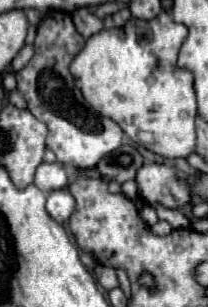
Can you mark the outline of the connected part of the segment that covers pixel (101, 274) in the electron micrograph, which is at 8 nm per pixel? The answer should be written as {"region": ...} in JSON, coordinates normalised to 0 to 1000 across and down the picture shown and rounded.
{"region":[[[457,866],[447,899],[457,899],[457,912],[466,912],[505,945],[543,945],[543,938],[572,932],[572,912],[563,912],[563,893],[553,893],[553,873]]]}

